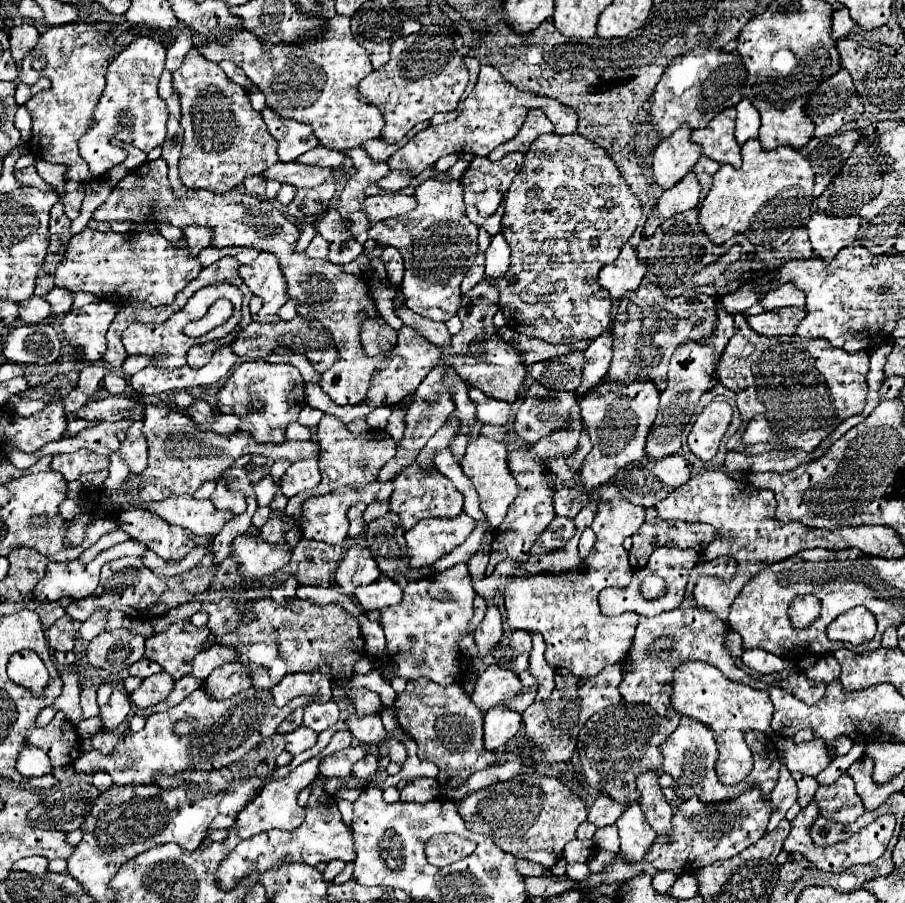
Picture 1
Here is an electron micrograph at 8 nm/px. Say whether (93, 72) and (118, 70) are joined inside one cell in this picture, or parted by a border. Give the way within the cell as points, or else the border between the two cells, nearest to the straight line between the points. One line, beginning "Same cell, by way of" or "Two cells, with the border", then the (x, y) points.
Two cells, with the border (79, 151), (79, 139), (87, 132), (92, 123), (93, 109), (97, 106), (105, 88), (109, 65), (140, 34)

